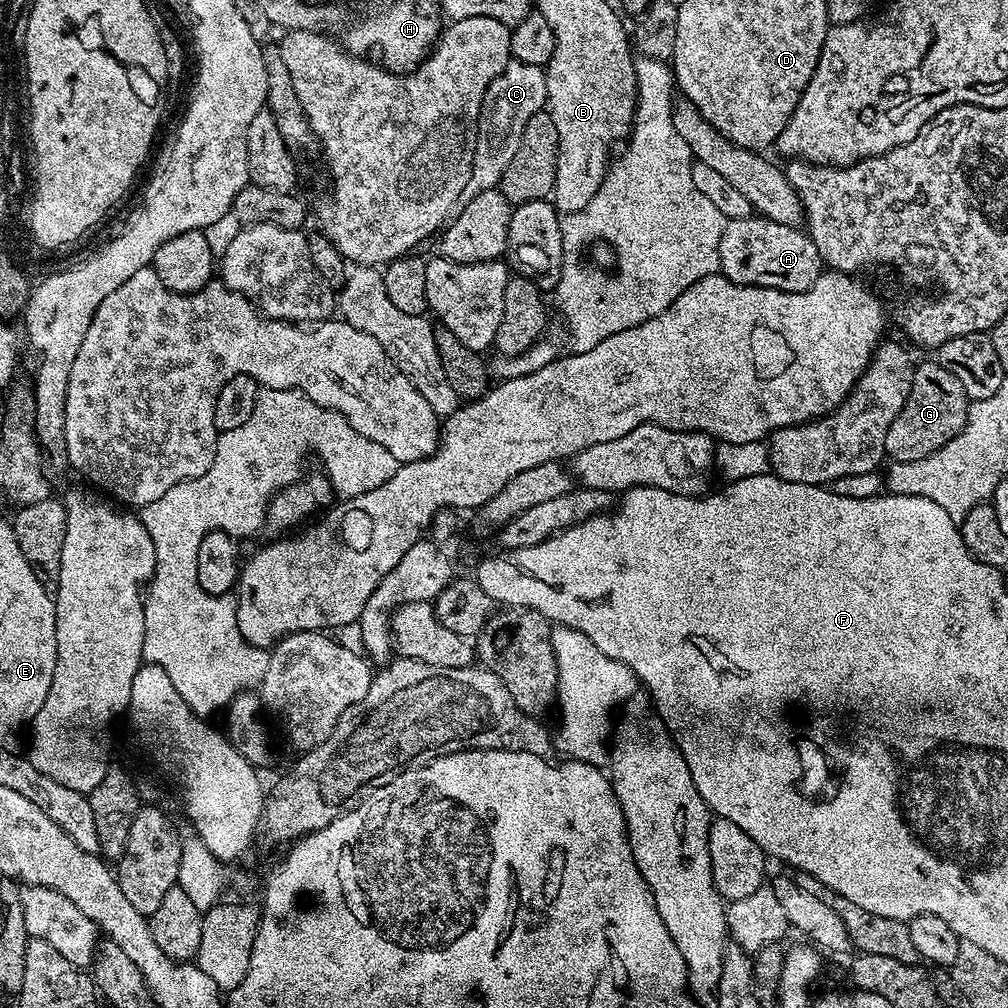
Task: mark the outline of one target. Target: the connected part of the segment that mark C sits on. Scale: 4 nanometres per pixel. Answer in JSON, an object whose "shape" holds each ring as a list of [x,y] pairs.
{"shape":[[[509,59],[507,66],[492,79],[484,91],[480,113],[474,121],[474,143],[470,148],[472,169],[460,195],[461,201],[472,200],[478,194],[499,185],[502,174],[506,174],[506,166],[510,166],[514,153],[518,151],[518,142],[522,142],[522,130],[526,130],[526,122],[530,122],[534,114],[545,111],[548,79],[544,68],[513,59]]]}

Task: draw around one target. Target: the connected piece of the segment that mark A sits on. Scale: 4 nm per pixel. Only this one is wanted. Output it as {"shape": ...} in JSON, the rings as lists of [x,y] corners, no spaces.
{"shape":[[[759,214],[725,223],[722,242],[718,242],[718,258],[720,272],[727,280],[755,288],[806,292],[822,274],[818,246],[814,246],[807,231],[782,226],[782,222],[768,220]]]}

